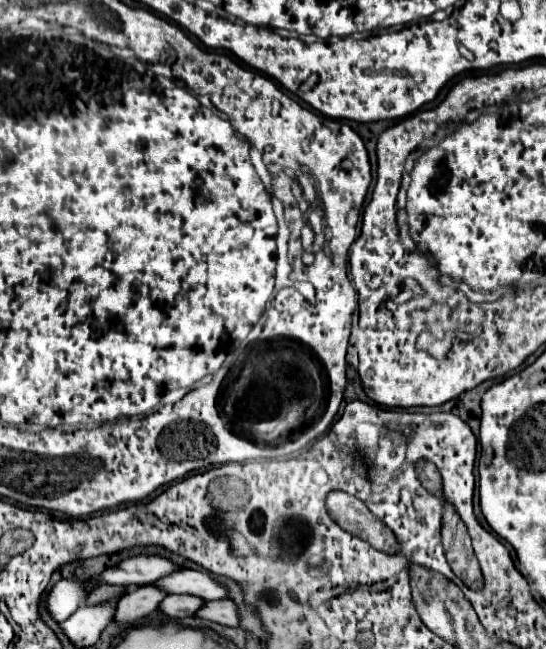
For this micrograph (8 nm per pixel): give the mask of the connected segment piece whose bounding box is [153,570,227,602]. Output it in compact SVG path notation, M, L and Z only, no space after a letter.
M175 570L169 578L153 584L161 586L165 594L193 594L205 598L205 602L227 598L227 590L199 570Z

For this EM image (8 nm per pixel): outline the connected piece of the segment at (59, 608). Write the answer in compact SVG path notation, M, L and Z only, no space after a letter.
M61 580L55 584L53 592L49 594L47 608L57 622L63 622L65 618L69 618L79 608L79 604L85 596L87 596L87 590L81 582Z

